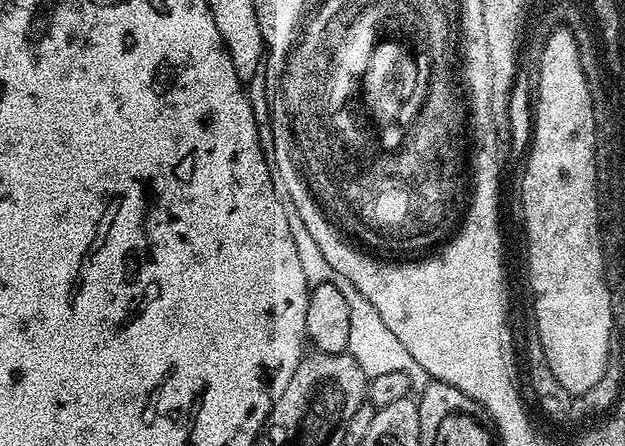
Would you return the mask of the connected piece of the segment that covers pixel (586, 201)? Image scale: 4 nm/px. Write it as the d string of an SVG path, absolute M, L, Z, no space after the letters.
M559 26L554 28L552 31L548 32L545 37L545 43L541 47L541 52L545 54L545 63L543 64L542 70L542 87L539 89L539 101L535 105L535 118L537 120L533 123L533 148L529 151L529 160L525 163L525 176L522 179L519 179L520 187L523 189L523 211L520 214L520 218L525 220L525 239L529 242L529 287L533 290L533 304L531 304L531 310L535 315L535 321L538 322L538 331L539 331L539 339L543 345L543 351L547 357L547 364L551 367L553 373L555 373L556 379L563 385L564 389L567 389L567 393L572 395L573 397L579 396L583 393L587 393L589 389L593 386L597 385L601 378L602 367L604 367L605 363L605 347L607 342L607 337L609 335L608 322L607 322L607 300L609 295L606 295L604 283L601 281L601 255L600 251L598 251L598 239L597 239L597 223L596 223L596 212L594 210L594 199L591 194L591 171L590 171L590 136L593 133L593 115L591 113L591 108L589 107L589 95L583 95L583 91L581 91L581 87L579 85L585 85L585 83L579 83L579 79L581 77L581 70L578 67L577 63L577 53L578 48L576 45L575 37L569 31L568 28L564 26Z

